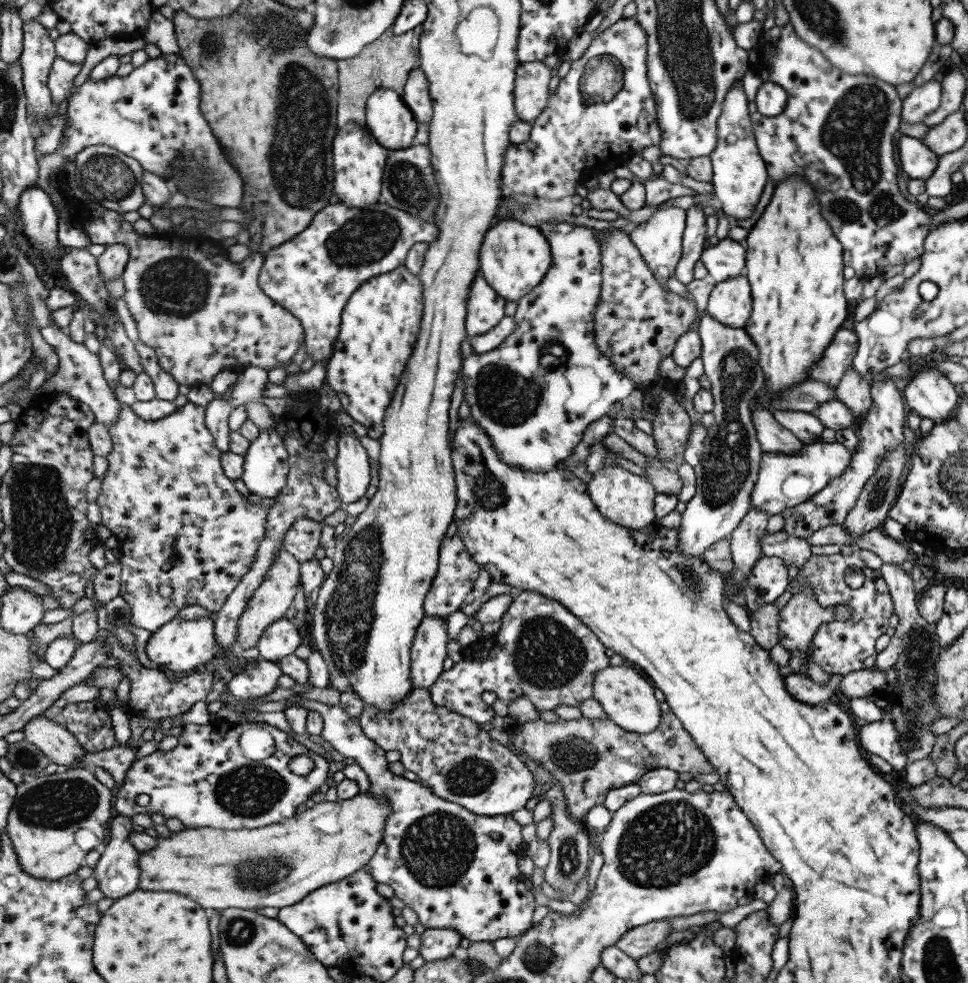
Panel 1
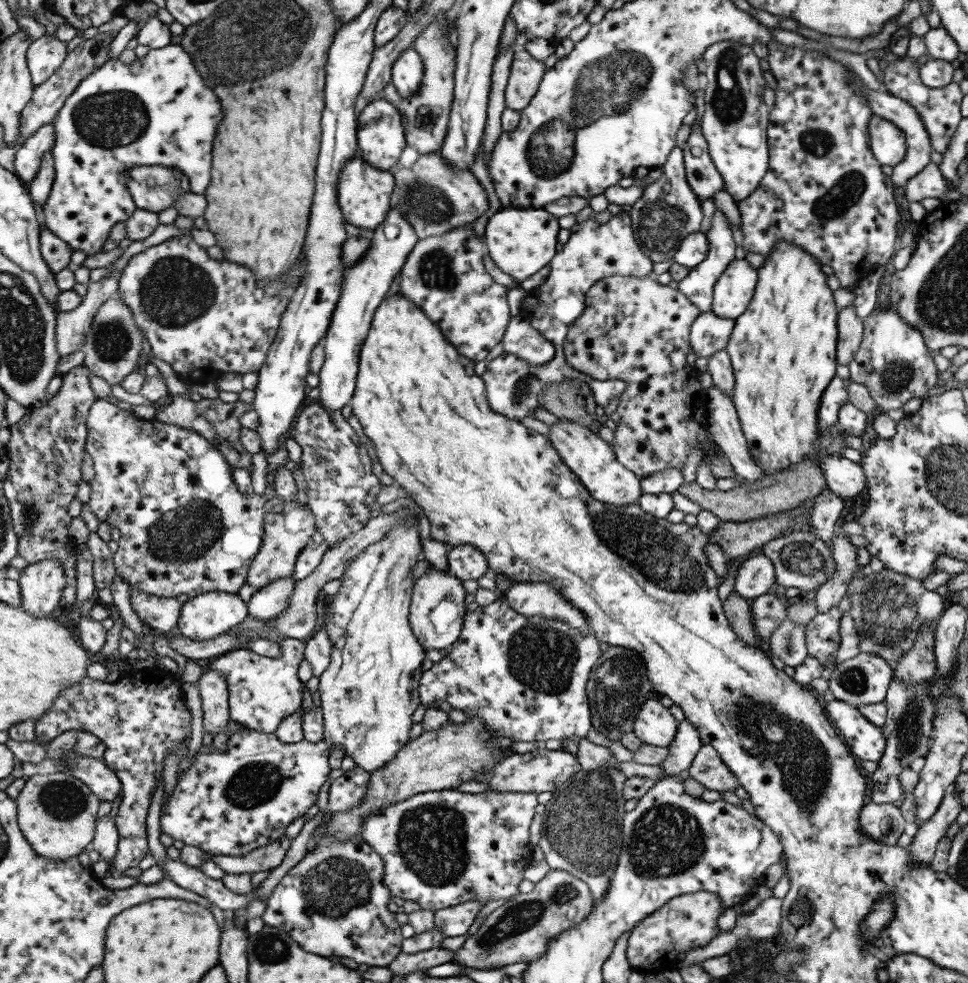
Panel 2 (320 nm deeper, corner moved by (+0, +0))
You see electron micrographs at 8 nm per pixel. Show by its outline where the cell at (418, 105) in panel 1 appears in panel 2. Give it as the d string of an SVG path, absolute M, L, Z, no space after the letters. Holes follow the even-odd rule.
M409 47L402 50L391 65L390 82L401 98L408 99L419 86L422 74L419 55Z

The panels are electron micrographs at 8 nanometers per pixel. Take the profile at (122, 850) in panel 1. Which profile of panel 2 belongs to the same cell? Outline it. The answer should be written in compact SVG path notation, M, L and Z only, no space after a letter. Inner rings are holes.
M153 667L152 669L146 669L133 676L122 675L116 683L107 683L106 681L101 682L94 680L93 678L86 677L81 682L77 682L73 687L65 690L60 695L60 698L57 699L57 703L53 705L53 709L51 709L48 714L44 714L44 717L37 721L36 739L41 744L45 744L45 742L49 742L51 744L57 736L63 735L65 732L71 730L89 732L99 737L99 739L105 743L106 752L103 760L105 760L105 763L107 763L108 766L120 776L122 782L122 799L120 800L121 804L119 806L119 811L115 817L120 840L118 844L118 853L114 858L114 878L121 878L121 876L123 876L123 872L125 872L125 870L129 870L129 868L135 868L135 866L139 867L139 862L141 862L141 860L150 853L149 842L147 842L147 836L149 836L149 832L147 832L147 814L149 814L149 808L151 808L151 802L153 802L155 786L157 786L157 780L163 780L163 784L166 784L164 782L163 772L165 771L165 760L170 759L169 755L173 754L173 751L177 750L177 746L180 746L182 742L191 738L191 724L189 724L191 723L191 720L193 720L193 716L191 716L191 712L189 712L189 708L187 708L187 698L185 698L182 686L177 682L175 673L171 674L169 671L164 669Z

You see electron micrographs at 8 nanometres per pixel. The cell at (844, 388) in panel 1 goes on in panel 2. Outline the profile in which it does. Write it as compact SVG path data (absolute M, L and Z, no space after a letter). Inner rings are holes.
M853 305L838 310L836 318L836 364L847 366L857 353L862 335L862 320L857 318Z

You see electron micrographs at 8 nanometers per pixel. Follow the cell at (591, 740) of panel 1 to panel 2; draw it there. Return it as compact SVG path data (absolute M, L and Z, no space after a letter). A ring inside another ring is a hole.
M709 745L700 746L687 771L689 777L707 790L733 792L738 784L737 779L727 770L727 766L720 762L717 752Z

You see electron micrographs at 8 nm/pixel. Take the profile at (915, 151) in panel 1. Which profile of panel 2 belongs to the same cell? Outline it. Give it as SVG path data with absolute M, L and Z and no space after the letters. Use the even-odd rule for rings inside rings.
M873 115L868 120L868 146L877 162L894 167L905 154L904 132L892 122Z

